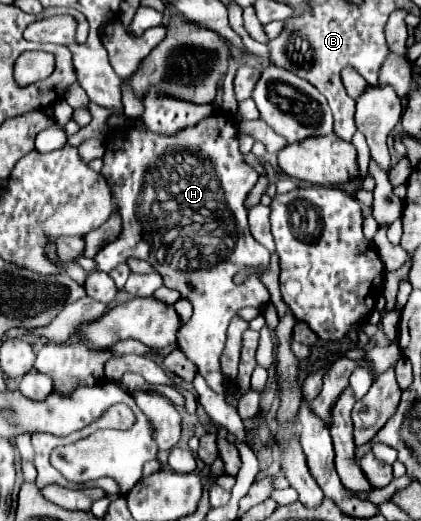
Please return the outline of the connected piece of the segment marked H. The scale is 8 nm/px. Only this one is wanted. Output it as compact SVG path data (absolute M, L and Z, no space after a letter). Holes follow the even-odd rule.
M218 111L218 115L214 113L210 119L202 119L202 123L186 127L186 131L178 131L174 135L158 135L148 129L124 127L114 131L114 139L106 141L102 161L102 175L108 183L112 183L124 229L114 243L102 247L94 257L98 263L96 269L108 273L128 257L138 257L148 261L162 275L166 287L176 289L184 299L188 299L194 307L194 315L178 331L178 347L198 367L214 393L226 393L226 379L218 361L226 341L226 327L242 307L260 309L270 301L270 293L260 281L260 271L268 267L270 253L250 235L246 219L248 211L244 209L244 199L258 183L258 173L238 151L236 119L232 121L232 115ZM240 271L248 271L252 275L248 275L242 285L236 285L234 275ZM188 283L194 285L192 291Z

